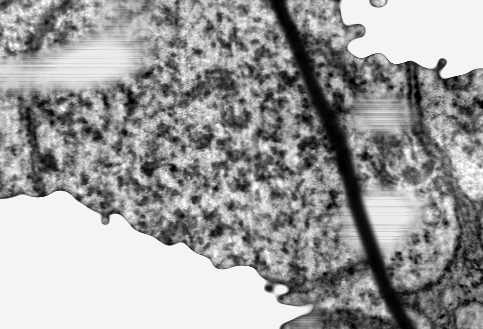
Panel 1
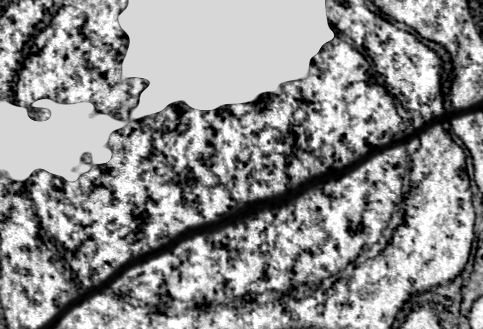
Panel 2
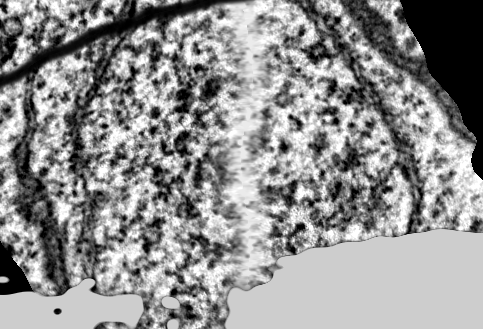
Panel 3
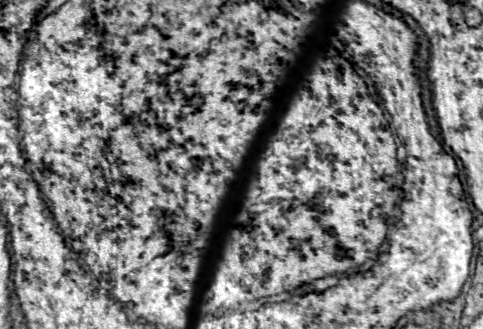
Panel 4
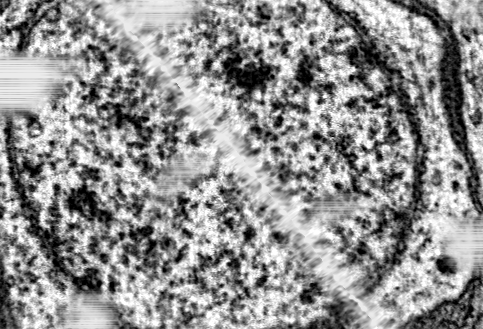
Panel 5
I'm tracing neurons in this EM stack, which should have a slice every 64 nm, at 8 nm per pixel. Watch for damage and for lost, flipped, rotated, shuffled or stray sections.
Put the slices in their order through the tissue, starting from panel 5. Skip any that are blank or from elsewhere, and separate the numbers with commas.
5, 4, 2, 3, 1

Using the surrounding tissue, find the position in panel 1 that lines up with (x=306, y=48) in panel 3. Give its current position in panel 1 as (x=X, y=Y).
(x=306, y=263)

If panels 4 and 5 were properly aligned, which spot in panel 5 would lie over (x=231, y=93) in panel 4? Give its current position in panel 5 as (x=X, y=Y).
(x=197, y=76)

